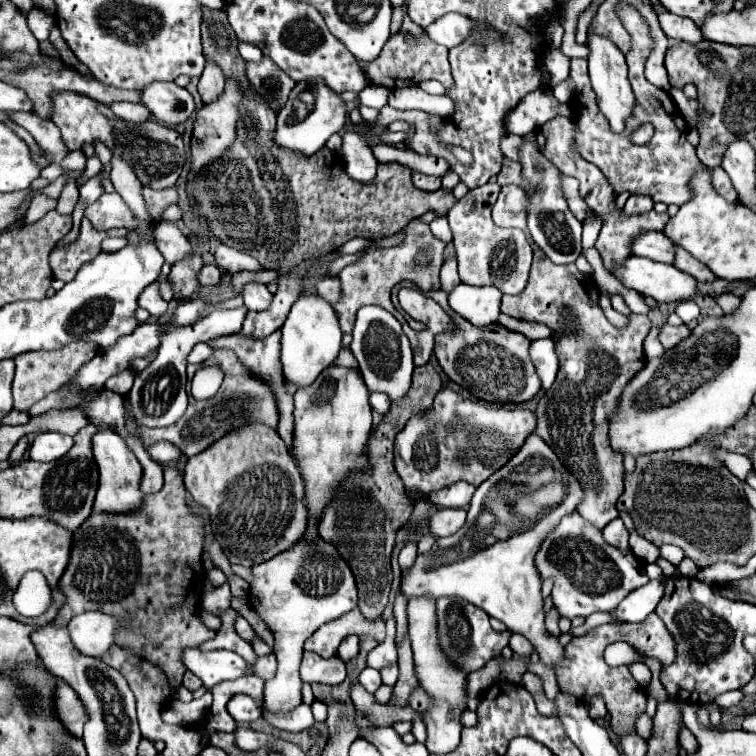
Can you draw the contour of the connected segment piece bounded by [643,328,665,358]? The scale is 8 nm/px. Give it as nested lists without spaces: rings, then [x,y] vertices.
[[[653,328],[653,330],[649,332],[649,336],[645,338],[645,346],[643,346],[643,348],[645,348],[645,356],[647,356],[647,358],[659,356],[659,354],[663,354],[663,352],[665,352],[665,348],[661,346],[661,342],[657,340],[657,332],[659,332],[659,330],[657,330],[657,328]]]

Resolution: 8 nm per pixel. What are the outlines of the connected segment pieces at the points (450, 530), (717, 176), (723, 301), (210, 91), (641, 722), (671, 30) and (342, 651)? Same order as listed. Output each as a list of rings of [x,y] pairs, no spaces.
[[[439,508],[429,518],[429,530],[433,536],[451,536],[465,524],[467,512],[463,508]]]
[[[713,168],[713,186],[715,190],[727,200],[727,202],[735,202],[737,200],[737,192],[735,188],[731,188],[731,180],[729,176],[723,172],[723,168]]]
[[[721,294],[715,298],[715,302],[723,308],[723,312],[733,312],[739,306],[739,298],[733,294]]]
[[[207,62],[205,70],[203,70],[201,78],[199,78],[199,94],[201,94],[203,102],[217,100],[217,96],[223,92],[223,84],[225,84],[223,70],[217,64]]]
[[[647,712],[639,714],[635,722],[637,722],[637,724],[635,724],[635,728],[637,728],[639,736],[641,736],[641,738],[649,738],[649,732],[651,732],[651,718],[647,716]]]
[[[663,12],[659,16],[661,28],[667,34],[667,38],[675,38],[675,40],[685,40],[685,42],[699,42],[701,40],[701,32],[695,26],[695,22],[691,18],[683,18],[683,16],[675,16],[669,12]]]
[[[349,636],[347,640],[343,640],[343,644],[339,646],[339,658],[343,662],[353,660],[359,654],[359,638],[357,636]]]

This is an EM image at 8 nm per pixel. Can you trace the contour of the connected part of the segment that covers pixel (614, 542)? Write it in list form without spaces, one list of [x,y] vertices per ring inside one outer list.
[[[615,518],[613,522],[609,522],[609,524],[603,528],[603,536],[605,536],[605,540],[607,540],[611,546],[615,546],[615,548],[629,548],[629,544],[627,544],[629,532],[627,532],[627,528],[625,528],[625,524],[623,524],[621,518]]]

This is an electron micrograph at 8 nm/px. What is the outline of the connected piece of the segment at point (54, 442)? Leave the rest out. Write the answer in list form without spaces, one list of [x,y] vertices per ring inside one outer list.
[[[41,432],[35,436],[31,448],[29,448],[29,456],[31,460],[39,460],[39,462],[51,462],[55,458],[65,456],[73,446],[73,438],[59,434],[59,432]]]

